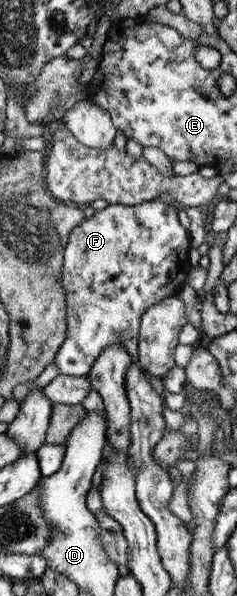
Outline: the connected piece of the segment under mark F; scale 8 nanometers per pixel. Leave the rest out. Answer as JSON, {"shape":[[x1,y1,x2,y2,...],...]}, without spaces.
{"shape":[[159,199,131,206,108,204,69,232,67,243,63,248,60,279,66,301,65,339,54,358,59,374,41,391,50,402,65,403,65,405,80,404,89,393,89,382,85,376,102,349,113,342,125,346,131,362,142,371,137,352,141,314,147,307,163,298,175,295,192,269,187,265,187,252,191,248,188,231,179,224,177,213,177,209,165,205]]}

